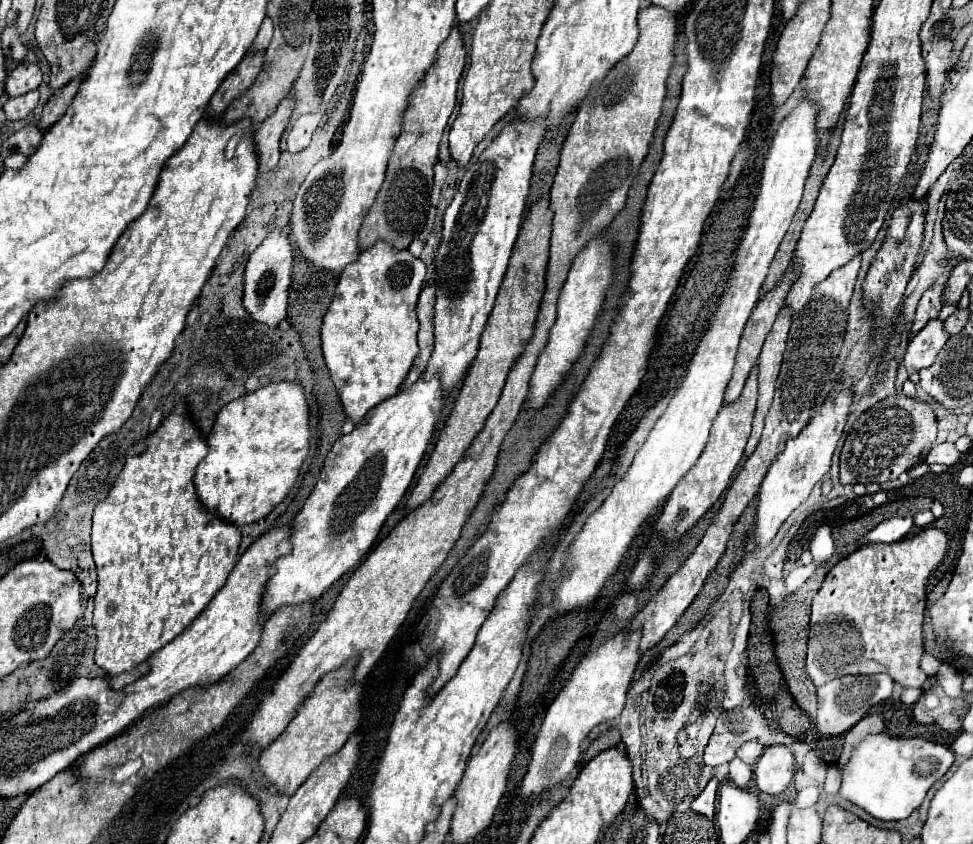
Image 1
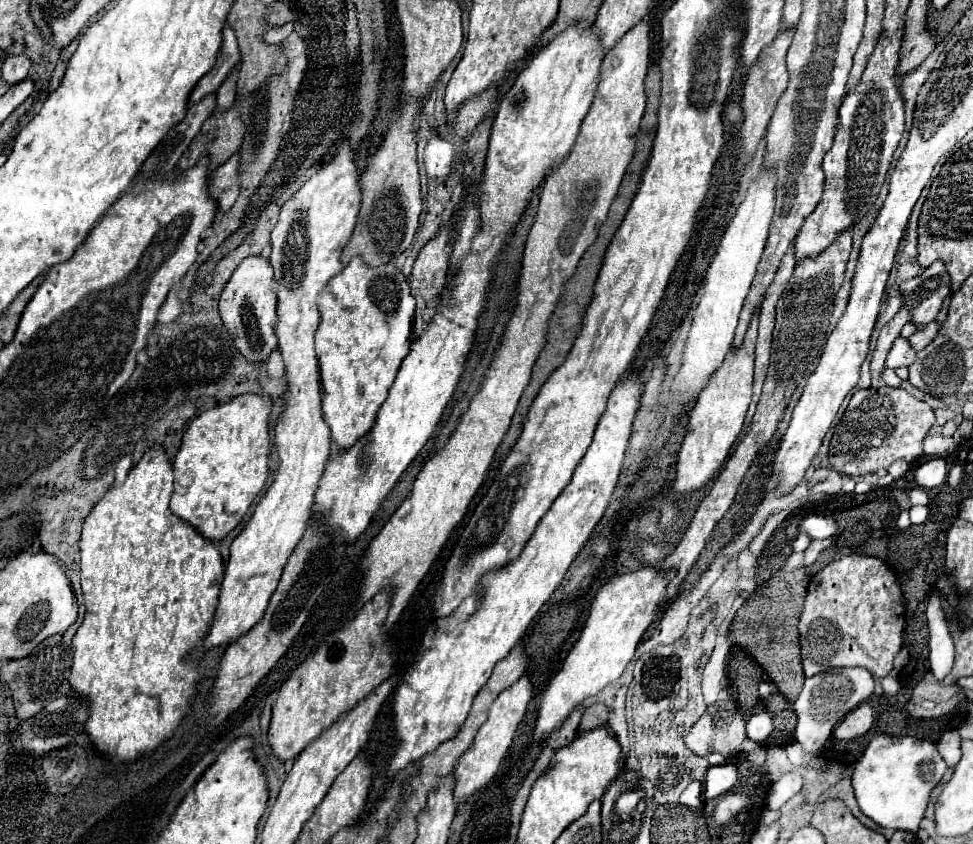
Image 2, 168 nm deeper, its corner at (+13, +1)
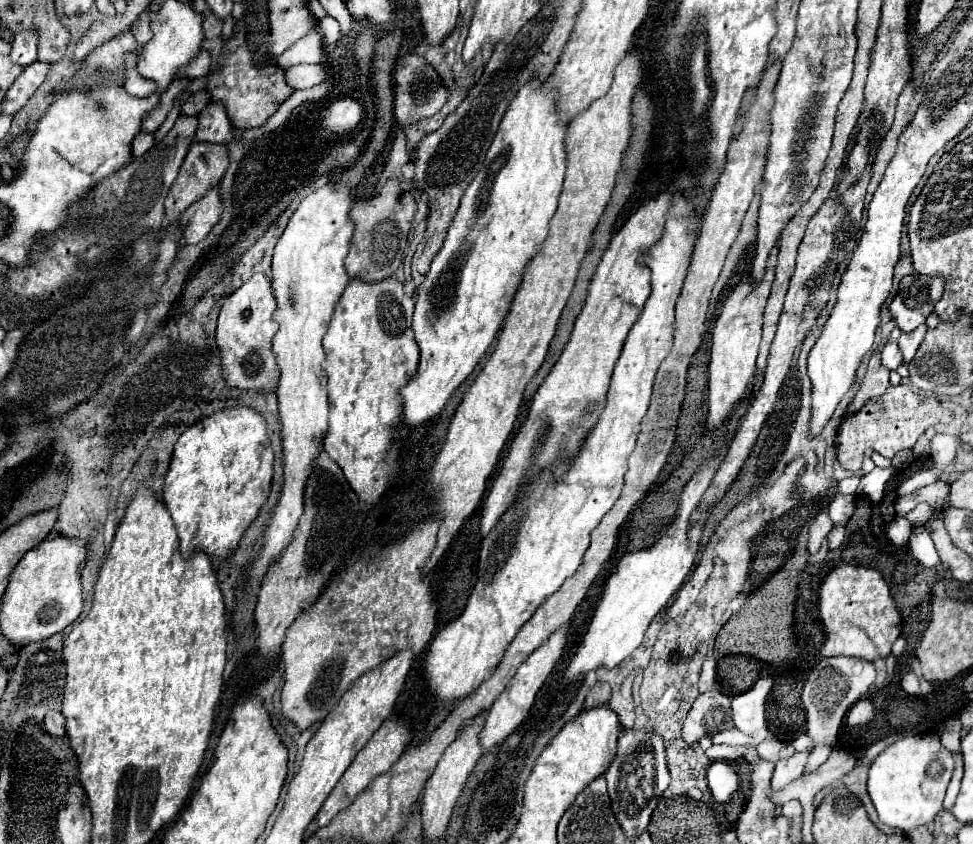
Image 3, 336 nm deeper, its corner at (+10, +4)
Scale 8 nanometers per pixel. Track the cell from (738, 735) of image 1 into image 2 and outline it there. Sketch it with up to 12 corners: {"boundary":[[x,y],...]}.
{"boundary":[[733,701],[705,709],[685,745],[701,757],[731,757],[745,739]]}

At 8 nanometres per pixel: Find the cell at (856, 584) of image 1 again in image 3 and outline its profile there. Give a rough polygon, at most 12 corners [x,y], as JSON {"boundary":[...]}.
{"boundary":[[838,566],[822,582],[818,658],[886,658],[902,618],[884,576]]}

